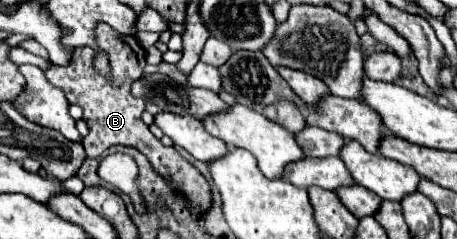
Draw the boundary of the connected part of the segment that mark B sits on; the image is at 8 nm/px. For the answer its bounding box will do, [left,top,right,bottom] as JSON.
[45,23,211,215]

